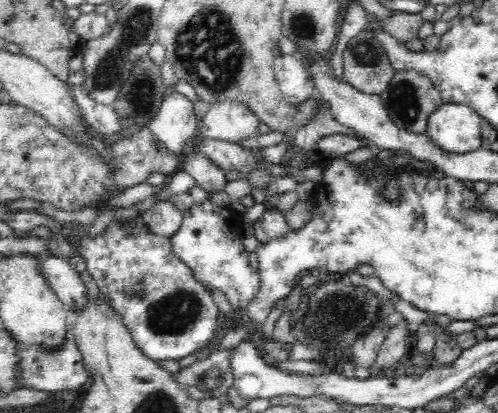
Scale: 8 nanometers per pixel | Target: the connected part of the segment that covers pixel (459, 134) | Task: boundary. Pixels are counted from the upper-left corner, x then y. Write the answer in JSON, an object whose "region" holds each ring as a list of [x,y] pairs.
{"region":[[[458,103],[443,104],[428,117],[426,133],[449,153],[471,153],[481,148],[482,121],[471,107]]]}

